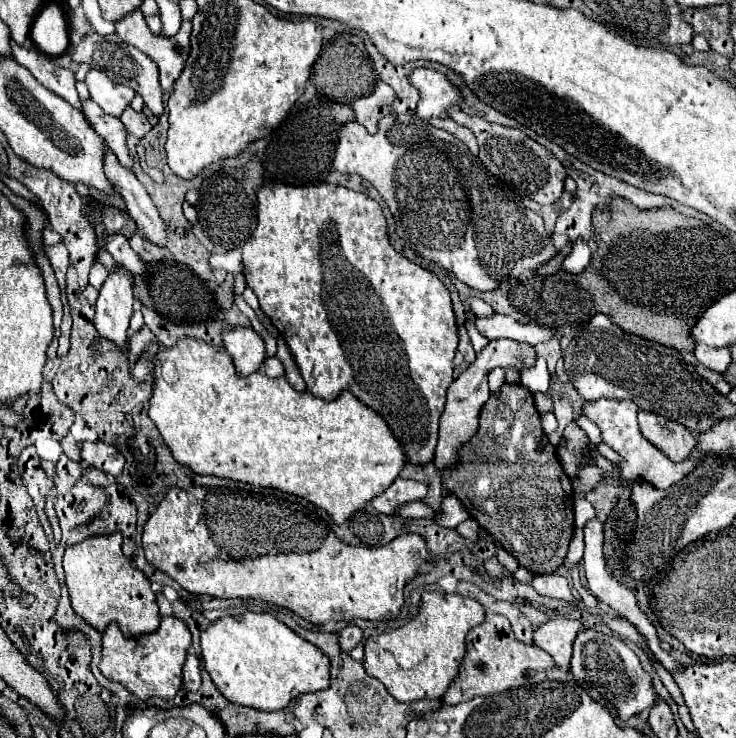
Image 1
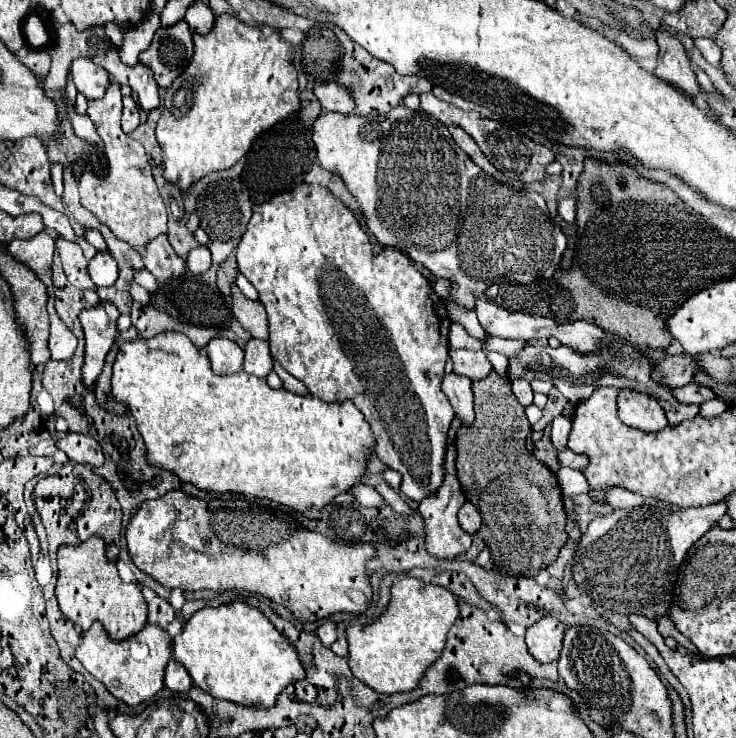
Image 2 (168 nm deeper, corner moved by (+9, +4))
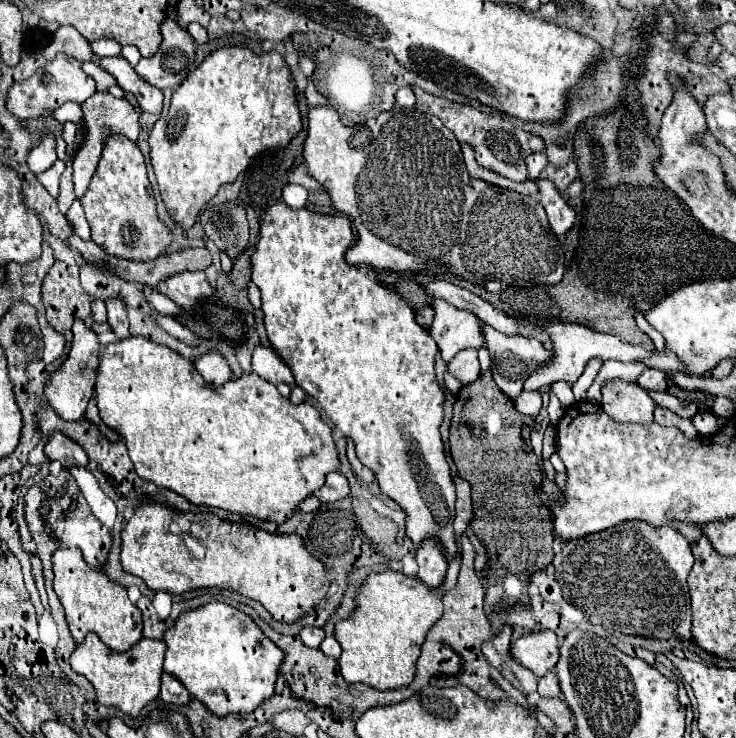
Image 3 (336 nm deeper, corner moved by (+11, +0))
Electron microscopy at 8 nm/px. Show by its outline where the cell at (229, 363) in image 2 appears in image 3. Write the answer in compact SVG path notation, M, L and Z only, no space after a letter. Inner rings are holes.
M208 350L194 364L196 364L196 370L202 374L202 378L212 386L220 386L232 380L232 370L226 358L218 350Z

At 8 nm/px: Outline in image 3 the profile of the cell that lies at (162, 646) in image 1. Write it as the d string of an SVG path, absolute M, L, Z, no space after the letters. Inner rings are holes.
M88 634L82 644L70 656L70 666L74 672L86 676L96 688L98 702L104 706L114 706L124 714L136 718L140 710L158 698L160 694L160 676L162 676L162 660L166 654L164 640L142 638L130 650L118 654L110 650L96 634Z

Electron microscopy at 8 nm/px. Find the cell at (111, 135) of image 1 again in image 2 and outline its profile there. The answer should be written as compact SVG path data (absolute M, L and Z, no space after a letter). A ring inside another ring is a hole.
M110 82L110 88L102 98L88 102L88 116L94 122L100 140L104 142L104 154L108 158L108 166L106 166L106 174L94 174L94 172L82 174L80 204L86 210L90 210L100 224L108 226L116 238L140 250L156 236L168 232L166 226L168 212L152 178L150 162L146 158L142 144L126 136L120 128L120 116L122 116L120 84Z

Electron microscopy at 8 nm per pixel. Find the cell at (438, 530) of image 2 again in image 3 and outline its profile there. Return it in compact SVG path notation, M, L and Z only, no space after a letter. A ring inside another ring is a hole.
M428 538L418 546L416 562L420 566L418 578L428 586L440 586L446 576L446 552L436 538Z

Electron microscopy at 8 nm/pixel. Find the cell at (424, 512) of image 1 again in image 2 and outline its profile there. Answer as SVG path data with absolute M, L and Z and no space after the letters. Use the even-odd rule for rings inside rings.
M358 482L354 488L350 488L350 494L354 496L354 502L358 502L360 506L370 506L370 508L384 506L382 496L372 486L366 486L364 482Z

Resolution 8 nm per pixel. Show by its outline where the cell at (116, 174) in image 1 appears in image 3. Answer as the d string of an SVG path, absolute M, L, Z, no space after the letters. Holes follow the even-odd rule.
M180 272L172 274L156 286L158 292L174 300L178 306L190 310L194 304L202 302L206 296L212 296L212 288L204 272Z

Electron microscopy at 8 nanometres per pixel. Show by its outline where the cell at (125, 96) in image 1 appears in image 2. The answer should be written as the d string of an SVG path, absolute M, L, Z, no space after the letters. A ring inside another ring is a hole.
M76 58L70 64L70 74L72 74L72 80L76 84L76 90L80 94L84 94L88 100L102 98L108 84L110 84L108 72L86 58Z

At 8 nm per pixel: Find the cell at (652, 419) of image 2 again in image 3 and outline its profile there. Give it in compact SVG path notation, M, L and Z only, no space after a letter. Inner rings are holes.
M614 380L602 388L602 408L616 422L648 426L654 422L654 400L636 382Z

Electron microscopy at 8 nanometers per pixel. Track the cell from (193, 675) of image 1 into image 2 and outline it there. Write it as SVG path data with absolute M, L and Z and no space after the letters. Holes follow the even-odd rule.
M170 660L166 666L166 674L164 674L164 686L172 692L186 694L192 688L192 678L182 664L176 664L174 660Z

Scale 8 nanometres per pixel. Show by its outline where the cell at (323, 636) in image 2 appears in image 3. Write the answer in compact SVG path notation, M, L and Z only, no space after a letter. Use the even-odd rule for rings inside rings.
M304 628L300 632L300 638L308 648L320 648L320 644L324 640L324 630L322 628Z

